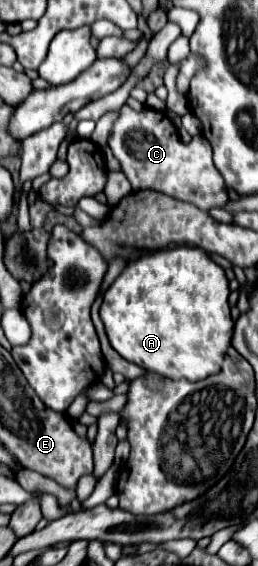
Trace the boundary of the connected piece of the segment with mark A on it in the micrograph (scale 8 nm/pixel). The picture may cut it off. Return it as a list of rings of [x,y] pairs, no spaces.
[[[181,246],[129,262],[105,292],[99,312],[111,346],[125,360],[171,380],[187,378],[195,382],[217,374],[227,350],[231,348],[231,330],[235,330],[235,320],[231,318],[229,294],[229,280],[223,268],[203,250]]]

